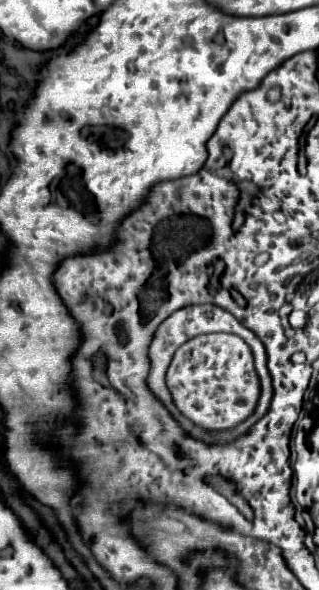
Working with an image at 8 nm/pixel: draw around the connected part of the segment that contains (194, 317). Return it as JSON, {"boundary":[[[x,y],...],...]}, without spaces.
{"boundary":[[[187,305],[183,309],[177,309],[175,313],[171,313],[159,327],[157,327],[157,333],[153,335],[153,341],[151,341],[151,347],[149,347],[149,359],[151,359],[151,371],[149,371],[149,389],[153,391],[153,395],[165,405],[165,409],[169,409],[169,415],[177,419],[177,423],[187,423],[187,419],[175,409],[173,401],[171,401],[171,395],[169,395],[169,389],[165,385],[165,373],[167,373],[167,367],[173,359],[173,353],[189,339],[197,337],[197,335],[203,335],[203,333],[235,333],[239,335],[253,351],[253,357],[255,357],[255,369],[259,373],[259,379],[261,379],[261,397],[259,397],[259,403],[257,403],[257,409],[255,413],[249,417],[253,419],[253,423],[257,423],[267,411],[269,411],[269,405],[271,405],[271,397],[273,397],[273,387],[271,387],[271,375],[269,375],[269,369],[267,369],[267,355],[265,355],[265,347],[263,343],[259,341],[259,337],[249,331],[247,327],[243,327],[229,311],[217,307],[217,305]]]}

